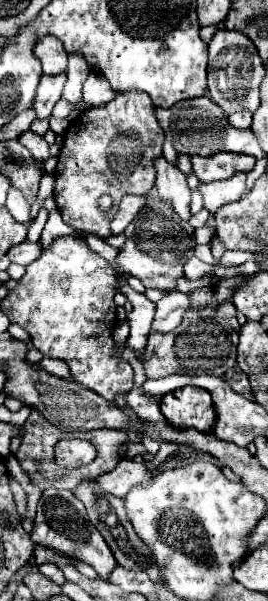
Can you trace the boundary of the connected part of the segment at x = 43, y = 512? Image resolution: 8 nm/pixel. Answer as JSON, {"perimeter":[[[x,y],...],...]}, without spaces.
{"perimeter":[[[49,488],[41,494],[41,500],[37,504],[37,518],[35,518],[35,526],[31,532],[31,540],[35,544],[69,554],[75,560],[87,562],[89,566],[95,568],[97,578],[101,578],[101,580],[107,580],[109,574],[113,572],[113,568],[117,566],[117,560],[115,560],[113,552],[109,550],[107,542],[103,540],[101,532],[89,522],[83,502],[79,502],[73,496],[73,492],[69,492],[69,490]]]}

